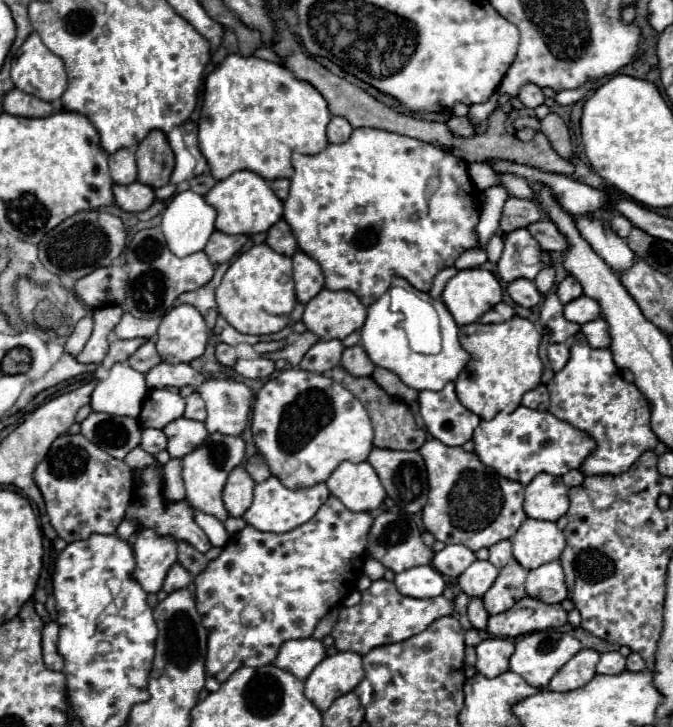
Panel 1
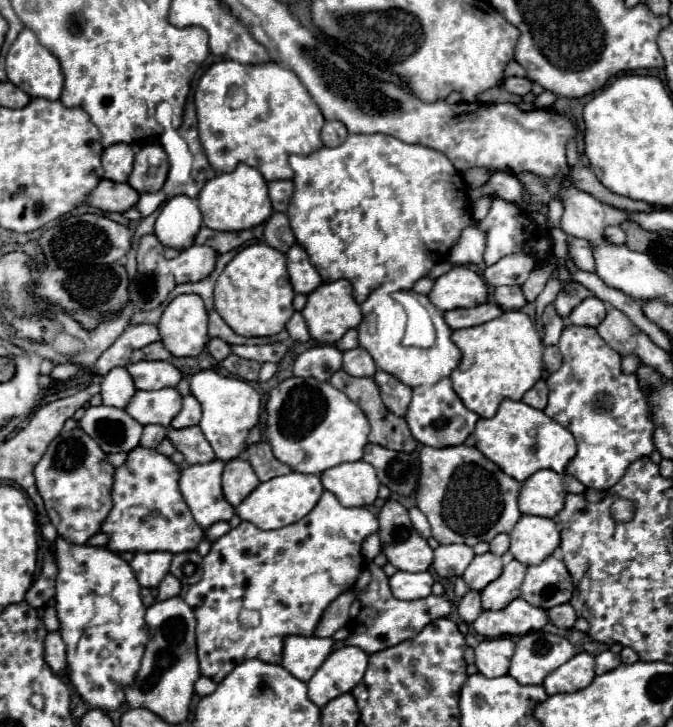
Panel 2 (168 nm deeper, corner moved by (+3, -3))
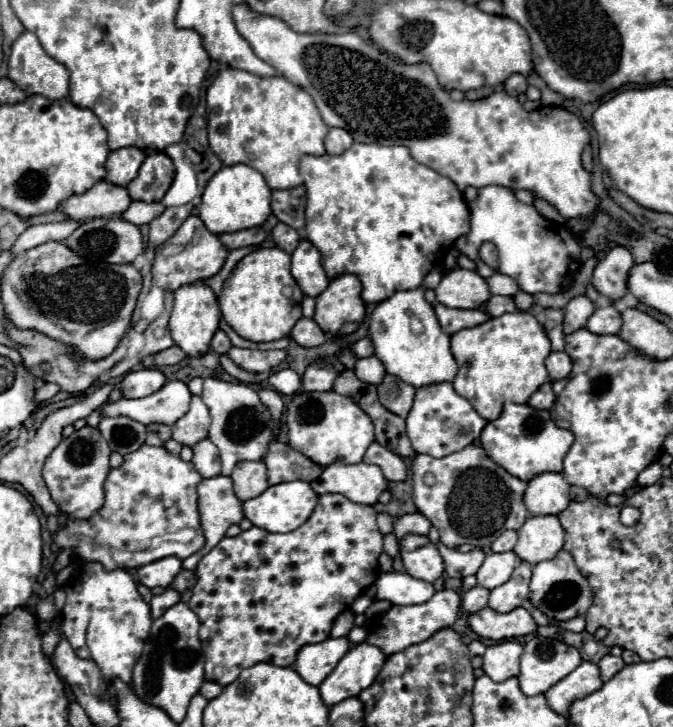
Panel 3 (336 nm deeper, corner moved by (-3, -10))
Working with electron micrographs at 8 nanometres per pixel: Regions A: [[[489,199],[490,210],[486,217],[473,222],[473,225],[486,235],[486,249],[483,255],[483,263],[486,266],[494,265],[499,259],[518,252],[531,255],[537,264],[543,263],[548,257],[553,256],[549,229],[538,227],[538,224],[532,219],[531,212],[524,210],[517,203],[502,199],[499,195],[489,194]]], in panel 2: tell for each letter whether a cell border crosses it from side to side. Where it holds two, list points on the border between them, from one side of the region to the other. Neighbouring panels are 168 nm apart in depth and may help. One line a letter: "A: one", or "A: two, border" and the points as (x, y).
A: one

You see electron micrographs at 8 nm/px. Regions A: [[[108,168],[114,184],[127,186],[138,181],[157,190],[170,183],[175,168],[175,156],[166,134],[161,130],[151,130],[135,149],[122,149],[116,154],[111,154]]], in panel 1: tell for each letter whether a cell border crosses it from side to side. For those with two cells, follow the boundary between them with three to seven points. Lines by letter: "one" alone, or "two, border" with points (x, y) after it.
A: two, border (135, 149), (133, 152), (137, 168), (137, 180)

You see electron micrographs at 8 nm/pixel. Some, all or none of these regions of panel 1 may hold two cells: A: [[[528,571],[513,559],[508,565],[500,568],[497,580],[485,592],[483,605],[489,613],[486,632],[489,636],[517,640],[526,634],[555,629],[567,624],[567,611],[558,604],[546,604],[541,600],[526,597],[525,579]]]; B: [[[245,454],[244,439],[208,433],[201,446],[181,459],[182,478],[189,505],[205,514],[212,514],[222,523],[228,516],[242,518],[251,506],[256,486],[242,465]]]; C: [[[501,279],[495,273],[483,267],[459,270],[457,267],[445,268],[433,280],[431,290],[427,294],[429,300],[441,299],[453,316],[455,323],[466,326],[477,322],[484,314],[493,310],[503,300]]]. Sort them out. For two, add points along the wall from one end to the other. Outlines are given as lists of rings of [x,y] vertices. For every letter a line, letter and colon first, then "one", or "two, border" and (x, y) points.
A: two, border (525, 597), (521, 597), (504, 611), (490, 616)
B: two, border (241, 465), (239, 464), (226, 477), (221, 492), (221, 501), (228, 515)
C: two, border (459, 271), (445, 284), (440, 294), (441, 298)

